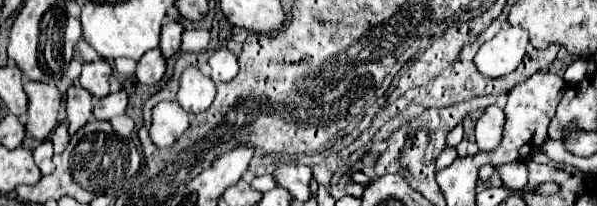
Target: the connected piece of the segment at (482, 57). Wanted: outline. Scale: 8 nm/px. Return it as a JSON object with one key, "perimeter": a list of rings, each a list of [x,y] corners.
{"perimeter":[[[505,25],[491,41],[483,43],[473,59],[479,73],[485,77],[501,77],[517,69],[525,55],[529,35],[523,29]]]}

